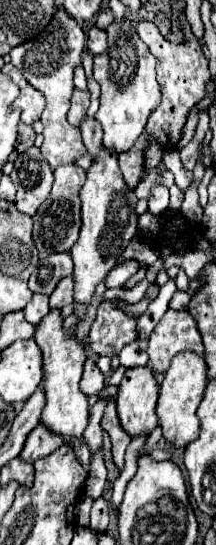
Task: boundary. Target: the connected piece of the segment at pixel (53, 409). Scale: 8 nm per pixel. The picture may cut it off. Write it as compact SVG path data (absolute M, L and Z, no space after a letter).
M51 311L47 315L47 321L37 327L35 341L43 351L43 373L45 373L45 395L47 405L43 409L41 423L63 437L67 445L73 445L73 439L81 439L87 425L89 425L89 401L87 395L79 389L79 381L83 375L83 365L87 361L85 349L77 343L75 337L69 337L67 331L61 329L61 317L59 313Z

